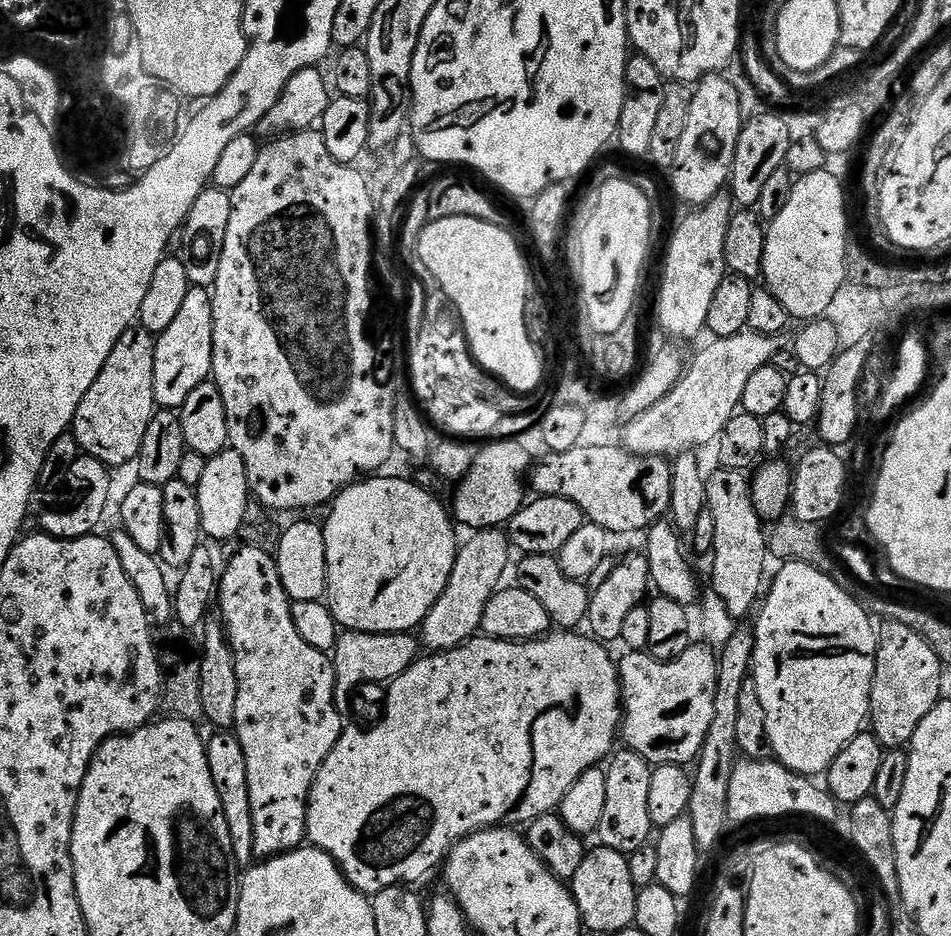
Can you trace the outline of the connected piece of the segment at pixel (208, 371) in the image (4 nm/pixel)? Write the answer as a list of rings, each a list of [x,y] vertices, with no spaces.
[[[189,287],[182,310],[166,326],[164,332],[155,337],[154,350],[154,398],[164,410],[179,410],[212,375],[214,350],[214,314],[212,313],[212,293],[207,288]]]

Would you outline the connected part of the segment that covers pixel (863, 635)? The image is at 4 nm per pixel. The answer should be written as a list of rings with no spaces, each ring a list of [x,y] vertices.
[[[789,560],[779,565],[780,573],[772,580],[772,589],[767,589],[766,595],[763,597],[762,603],[759,605],[758,613],[760,617],[754,623],[754,631],[756,634],[756,645],[754,646],[754,654],[752,655],[752,670],[750,679],[756,684],[758,690],[758,699],[761,700],[762,706],[762,732],[768,736],[768,744],[772,747],[771,755],[775,757],[779,763],[783,764],[790,772],[796,772],[800,776],[816,778],[820,772],[827,773],[828,767],[834,762],[834,758],[838,758],[838,754],[842,754],[842,750],[849,744],[856,735],[865,731],[866,725],[870,720],[870,690],[874,682],[874,666],[876,665],[876,642],[878,639],[877,629],[872,628],[873,617],[870,615],[867,607],[860,605],[855,600],[852,592],[842,590],[842,586],[838,586],[830,578],[826,578],[826,574],[819,572],[814,566],[803,564],[802,562],[794,562]]]

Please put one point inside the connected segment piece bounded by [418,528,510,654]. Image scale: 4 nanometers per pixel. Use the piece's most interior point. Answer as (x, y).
(478, 573)

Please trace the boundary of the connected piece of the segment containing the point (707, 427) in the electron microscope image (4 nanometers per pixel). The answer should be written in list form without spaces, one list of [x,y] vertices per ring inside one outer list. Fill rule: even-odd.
[[[745,330],[734,334],[730,338],[716,338],[708,344],[684,369],[684,375],[679,382],[662,398],[662,402],[654,402],[650,410],[631,417],[627,421],[624,432],[622,428],[622,444],[634,456],[659,456],[661,458],[675,458],[682,452],[701,450],[708,443],[719,441],[722,430],[730,418],[737,415],[743,402],[743,391],[746,382],[750,381],[758,370],[771,365],[780,350],[786,350],[785,335],[763,336],[760,333]]]

